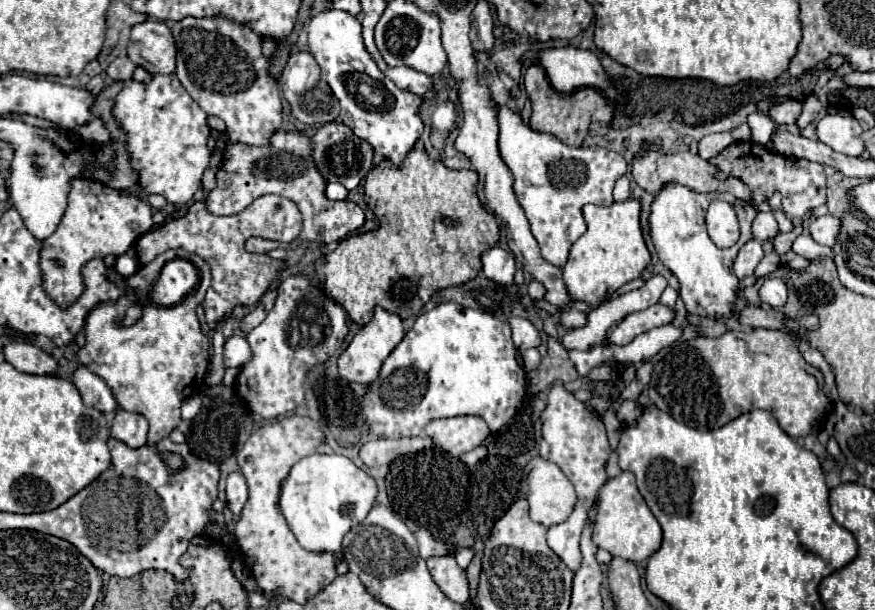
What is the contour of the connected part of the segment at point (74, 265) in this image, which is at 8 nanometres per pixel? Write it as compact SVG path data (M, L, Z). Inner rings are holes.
M77 178L69 192L67 212L53 236L43 240L39 262L43 272L43 290L59 306L69 308L85 292L83 266L93 258L103 258L107 254L125 254L139 236L153 228L151 206L135 196L121 196L119 190L105 186L103 182L91 178Z

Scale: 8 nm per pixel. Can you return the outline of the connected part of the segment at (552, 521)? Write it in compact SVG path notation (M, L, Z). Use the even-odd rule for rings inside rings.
M533 458L524 471L527 474L527 502L531 506L529 514L533 522L545 528L557 526L569 518L577 504L577 492L567 480L567 476L543 458Z

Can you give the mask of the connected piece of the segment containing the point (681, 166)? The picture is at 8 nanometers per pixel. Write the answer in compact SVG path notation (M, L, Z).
M645 142L641 146L641 154L637 154L633 158L633 164L631 164L631 174L633 174L633 180L649 194L657 194L663 184L667 182L679 182L695 192L715 192L715 190L731 190L739 200L745 200L749 202L751 206L755 206L757 210L761 212L775 212L767 200L763 202L753 202L753 192L739 180L739 178L733 178L733 176L727 176L725 180L719 180L715 178L715 172L717 172L717 166L709 160L703 160L699 154L693 154L689 150L685 152L677 152L677 154L663 154L661 152L661 146L659 144L651 144L651 142Z

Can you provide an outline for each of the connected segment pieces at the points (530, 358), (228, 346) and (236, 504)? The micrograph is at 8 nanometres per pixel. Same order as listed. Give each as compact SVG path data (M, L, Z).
M535 348L521 352L521 358L523 358L523 364L525 364L525 368L527 368L527 370L537 370L537 368L539 368L539 364L541 364L539 352L537 352Z
M231 336L225 340L225 368L241 368L251 358L251 348L245 336Z
M233 472L227 476L227 508L239 516L243 506L247 504L247 482L241 472Z

